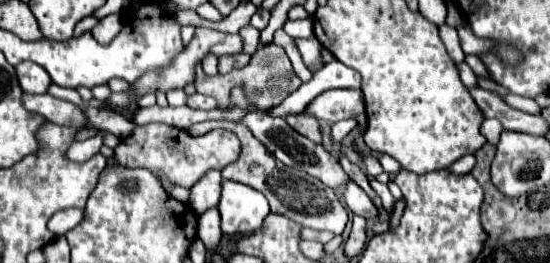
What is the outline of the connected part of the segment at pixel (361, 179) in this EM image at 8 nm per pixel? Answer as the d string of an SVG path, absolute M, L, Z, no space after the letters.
M342 155L342 157L339 159L339 163L343 167L344 171L348 173L350 180L354 181L358 186L360 186L366 192L368 197L370 197L370 199L372 199L372 201L378 205L378 203L380 203L380 199L378 199L378 195L372 191L372 187L368 181L366 173L364 173L364 171L362 171L358 165L352 165L352 163L344 155Z

